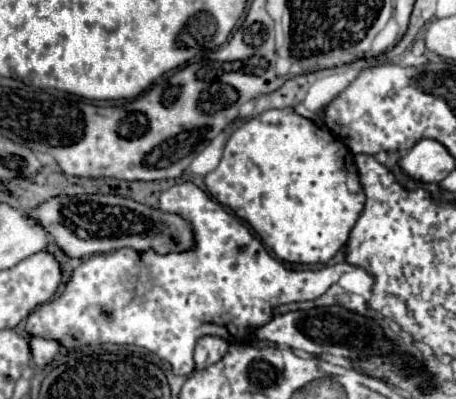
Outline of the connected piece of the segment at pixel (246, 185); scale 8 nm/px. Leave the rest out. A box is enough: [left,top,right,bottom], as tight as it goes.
[204,109,366,263]

